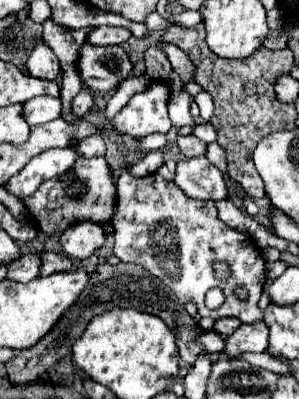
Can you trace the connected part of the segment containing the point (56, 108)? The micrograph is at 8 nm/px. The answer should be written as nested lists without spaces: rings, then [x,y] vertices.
[[[38,96],[24,104],[24,116],[30,126],[38,126],[62,116],[62,100],[54,96]]]

